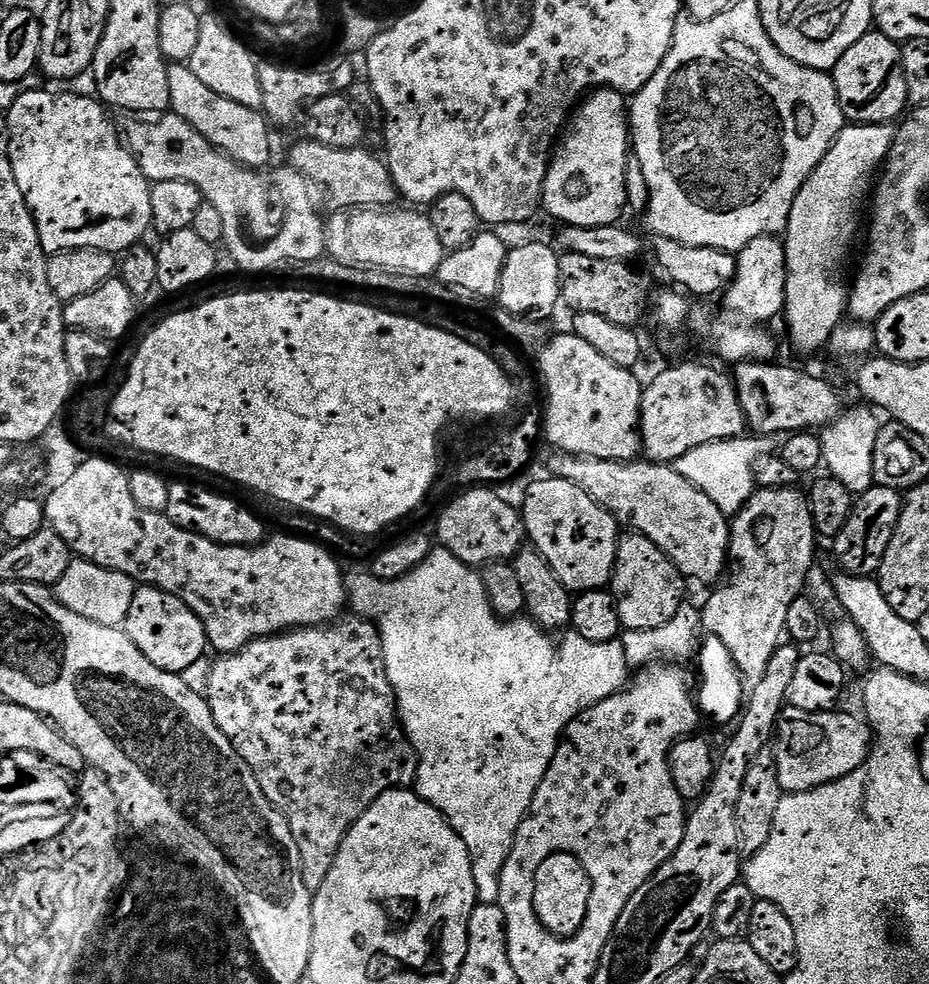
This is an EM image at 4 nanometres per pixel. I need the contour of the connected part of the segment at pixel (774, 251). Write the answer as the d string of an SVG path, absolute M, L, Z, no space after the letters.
M763 236L754 238L741 250L736 257L736 276L732 279L732 285L723 293L722 301L732 312L737 312L737 317L748 322L768 322L775 316L779 317L784 311L784 299L786 298L786 250L784 241L780 236Z

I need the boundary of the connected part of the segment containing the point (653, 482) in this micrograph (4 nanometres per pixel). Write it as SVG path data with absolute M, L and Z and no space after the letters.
M559 450L551 454L553 456L548 460L548 468L555 479L574 482L574 486L586 490L594 502L612 513L625 529L641 532L650 538L658 550L671 558L681 576L693 576L712 586L725 575L730 560L729 517L703 490L676 472L675 467L645 462L640 458L631 462L610 462Z

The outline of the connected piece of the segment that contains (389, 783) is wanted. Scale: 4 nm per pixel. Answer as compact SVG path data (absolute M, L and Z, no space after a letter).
M355 614L347 618L341 618L331 624L317 626L315 628L293 628L289 631L274 636L264 636L261 640L252 640L241 652L224 654L212 665L206 699L210 710L214 714L214 722L222 734L238 750L238 754L254 770L258 778L258 786L262 786L262 794L275 808L286 818L290 830L294 834L294 842L298 846L298 854L302 862L302 882L312 893L316 893L326 882L326 874L330 874L330 866L334 866L334 858L338 854L340 844L346 838L346 834L370 810L370 806L382 794L386 794L391 788L411 789L416 782L416 771L420 763L416 761L416 752L412 748L408 737L404 735L404 729L396 710L396 695L392 692L390 678L386 674L386 662L382 650L382 638L380 631L370 620L363 619Z

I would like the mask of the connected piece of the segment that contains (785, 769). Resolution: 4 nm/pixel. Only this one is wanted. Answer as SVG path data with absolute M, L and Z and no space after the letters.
M791 706L782 710L774 737L774 771L785 793L814 790L841 780L846 774L858 770L858 766L868 759L874 739L871 728L859 715L847 716L840 711L803 712Z

